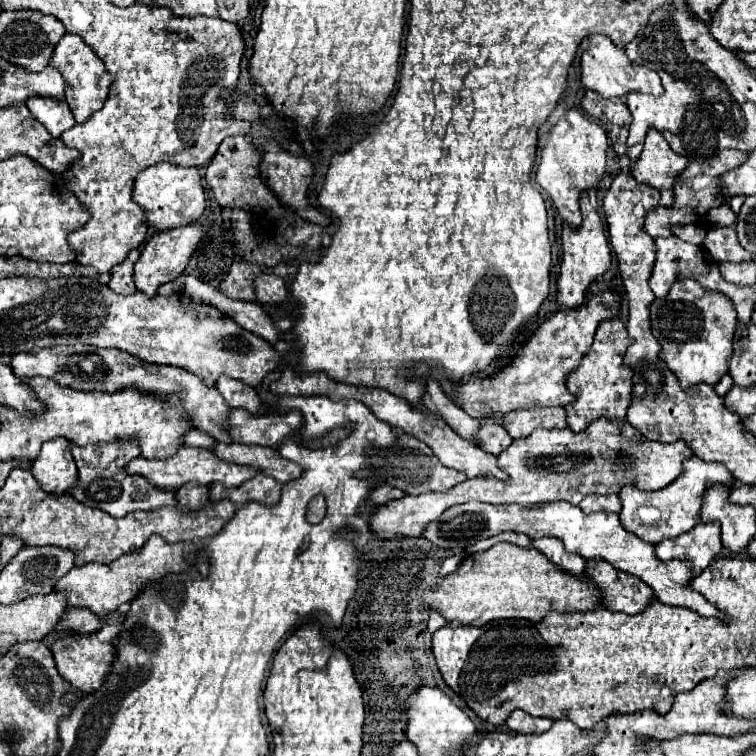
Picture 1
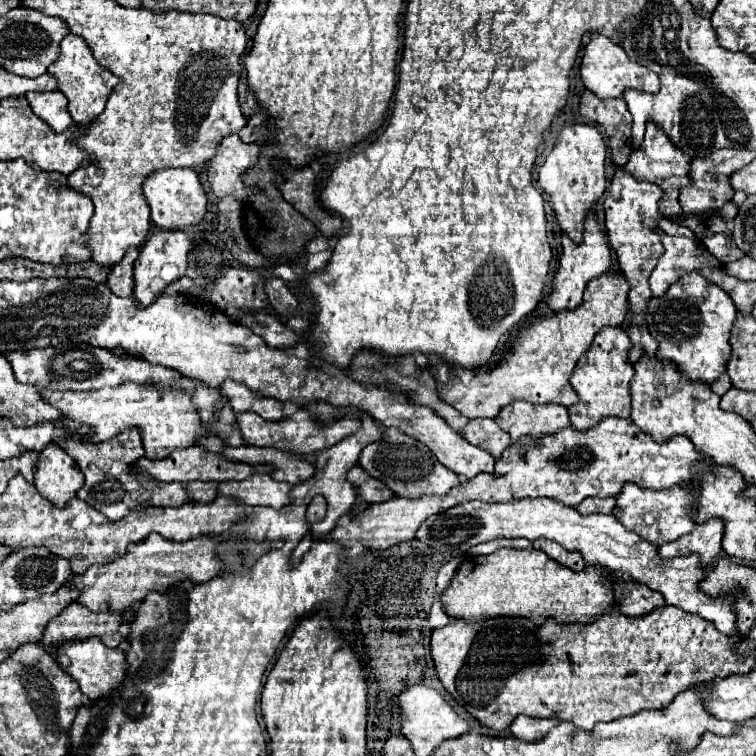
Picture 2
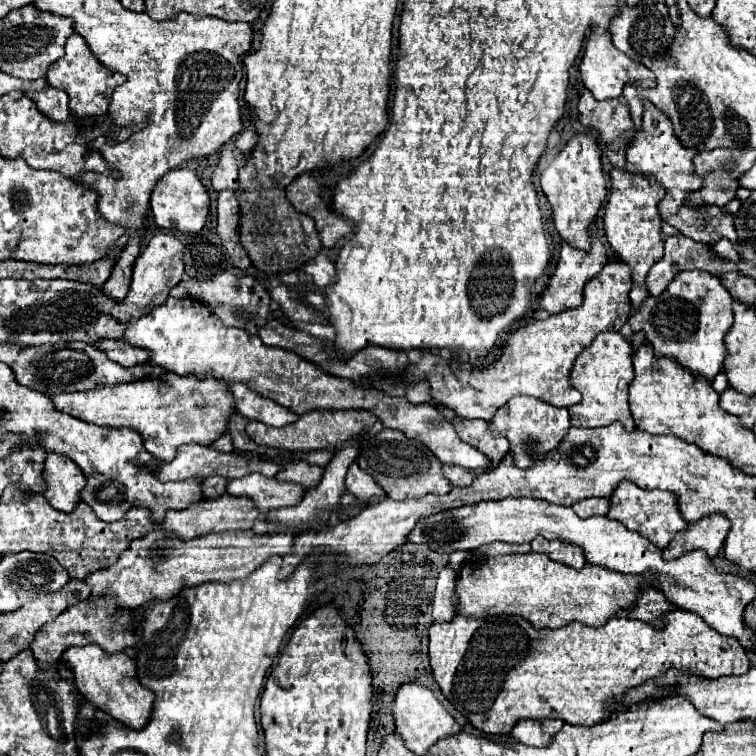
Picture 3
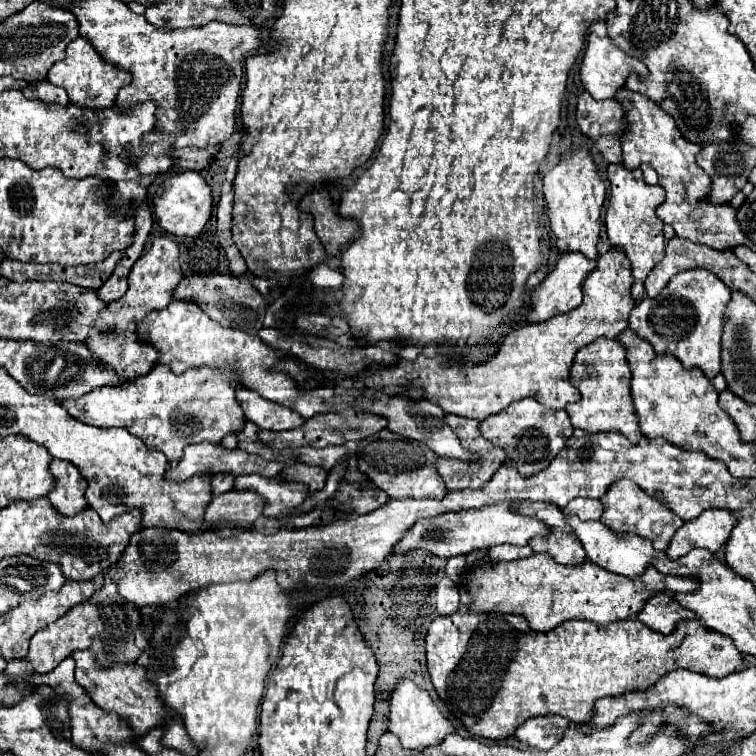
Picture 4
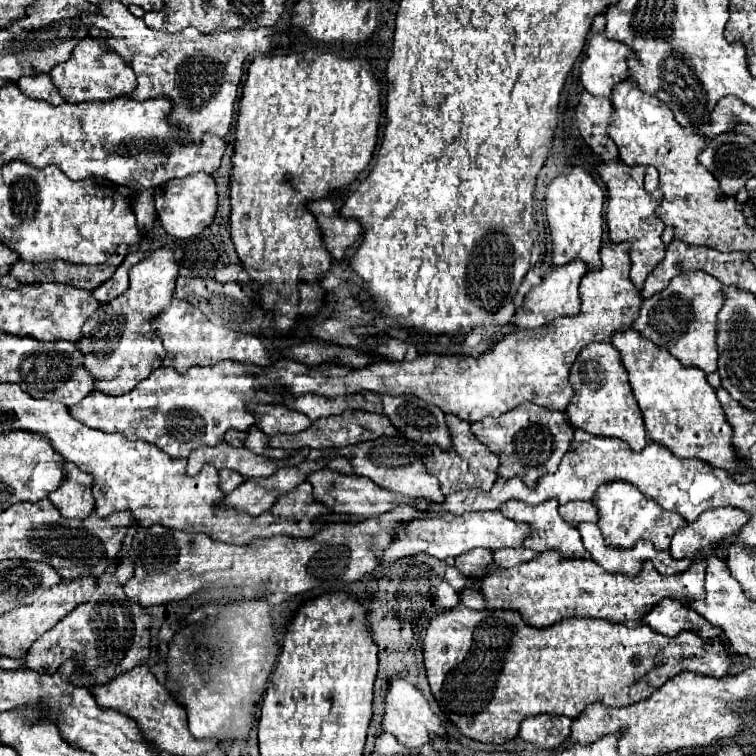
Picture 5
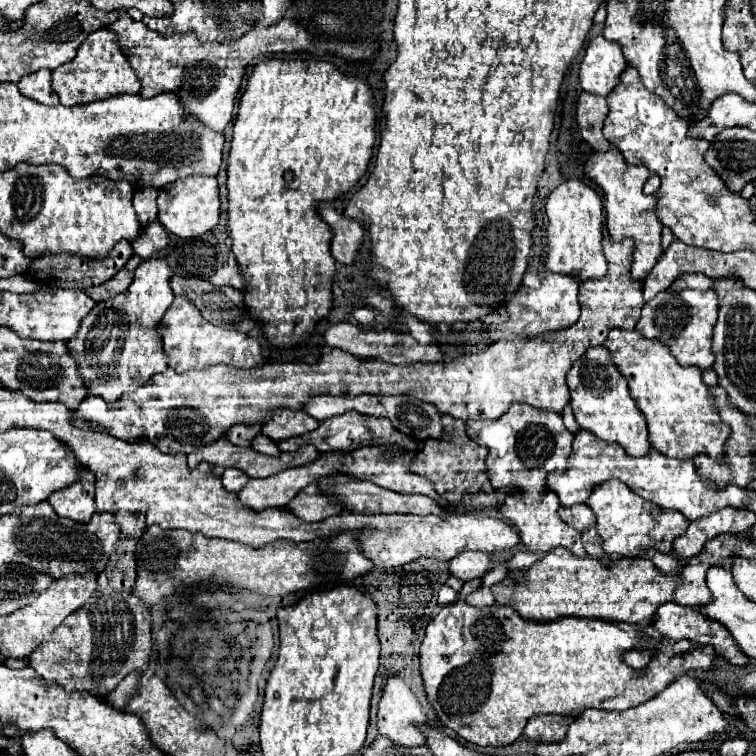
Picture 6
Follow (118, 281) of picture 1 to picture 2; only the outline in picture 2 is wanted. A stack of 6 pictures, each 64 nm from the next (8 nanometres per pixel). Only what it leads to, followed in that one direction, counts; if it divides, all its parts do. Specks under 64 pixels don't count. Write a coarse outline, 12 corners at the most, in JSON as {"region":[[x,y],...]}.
{"region":[[138,248],[112,266],[106,284],[116,296],[134,294]]}

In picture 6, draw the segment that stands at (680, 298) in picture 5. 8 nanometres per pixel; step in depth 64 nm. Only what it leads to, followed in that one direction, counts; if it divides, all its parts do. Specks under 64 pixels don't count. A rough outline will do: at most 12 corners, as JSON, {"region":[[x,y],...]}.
{"region":[[682,274],[636,330],[682,366],[710,370],[714,280]]}

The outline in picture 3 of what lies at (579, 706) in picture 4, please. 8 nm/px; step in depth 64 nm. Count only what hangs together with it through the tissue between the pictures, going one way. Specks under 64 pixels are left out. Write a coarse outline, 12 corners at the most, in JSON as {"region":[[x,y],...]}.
{"region":[[698,614],[536,630],[430,626],[444,696],[482,732],[594,726],[668,668],[750,670]]}

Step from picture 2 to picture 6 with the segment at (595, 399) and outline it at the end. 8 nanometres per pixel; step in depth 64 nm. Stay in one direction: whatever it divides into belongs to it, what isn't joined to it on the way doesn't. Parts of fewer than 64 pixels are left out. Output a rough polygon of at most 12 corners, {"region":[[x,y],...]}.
{"region":[[606,346],[568,372],[582,430],[648,452],[646,420]]}

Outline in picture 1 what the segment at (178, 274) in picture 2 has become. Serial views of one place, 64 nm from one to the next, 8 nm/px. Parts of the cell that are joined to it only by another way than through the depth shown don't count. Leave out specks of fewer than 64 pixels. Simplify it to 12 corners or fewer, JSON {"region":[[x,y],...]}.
{"region":[[198,222],[154,234],[134,264],[146,296],[184,272],[202,242]]}

